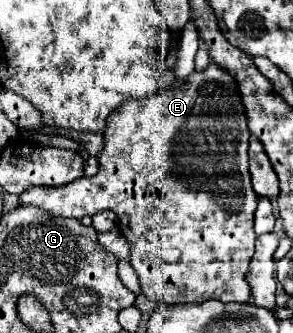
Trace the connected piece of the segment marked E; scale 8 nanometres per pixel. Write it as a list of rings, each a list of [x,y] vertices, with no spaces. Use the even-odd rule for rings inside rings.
[[[210,63],[204,71],[194,71],[192,75],[188,75],[186,79],[178,79],[174,77],[170,81],[168,87],[158,89],[150,99],[142,99],[142,101],[126,101],[122,103],[118,109],[114,109],[114,113],[110,115],[110,121],[106,121],[106,129],[104,129],[104,149],[98,155],[98,173],[94,177],[80,177],[78,181],[72,181],[70,185],[62,185],[62,187],[32,187],[28,189],[24,195],[20,195],[22,205],[36,205],[52,215],[62,215],[62,217],[76,217],[82,219],[84,215],[96,215],[104,209],[114,211],[118,215],[118,223],[120,223],[120,231],[122,235],[128,239],[130,243],[130,263],[138,275],[140,281],[140,289],[146,297],[150,297],[156,303],[198,303],[198,301],[206,301],[206,299],[220,299],[220,301],[238,301],[238,303],[246,303],[252,301],[252,293],[250,293],[250,285],[246,281],[246,273],[248,273],[248,263],[252,261],[252,253],[254,253],[254,241],[256,241],[256,233],[254,233],[254,209],[258,205],[258,195],[252,189],[250,183],[250,173],[248,173],[248,121],[246,121],[246,111],[242,105],[242,97],[238,91],[232,91],[228,87],[228,83],[236,83],[234,77],[230,73],[226,73],[226,69],[222,69],[216,63]],[[178,141],[184,141],[184,147],[178,149]]]

